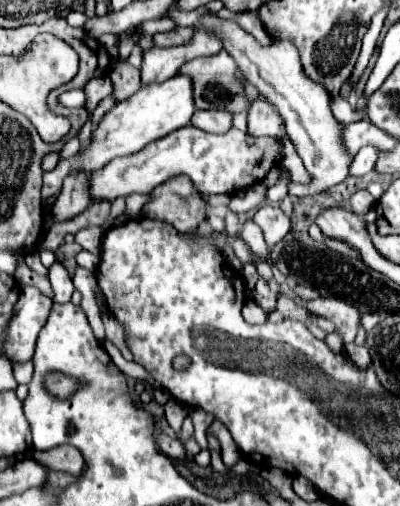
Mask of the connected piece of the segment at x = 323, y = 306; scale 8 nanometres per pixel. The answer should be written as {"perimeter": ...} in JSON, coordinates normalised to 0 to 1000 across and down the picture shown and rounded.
{"perimeter":[[[790,589],[765,597],[765,613],[780,625],[805,625],[835,636],[840,660],[850,660],[855,676],[885,676],[885,664],[900,648],[900,617],[845,589]]]}

